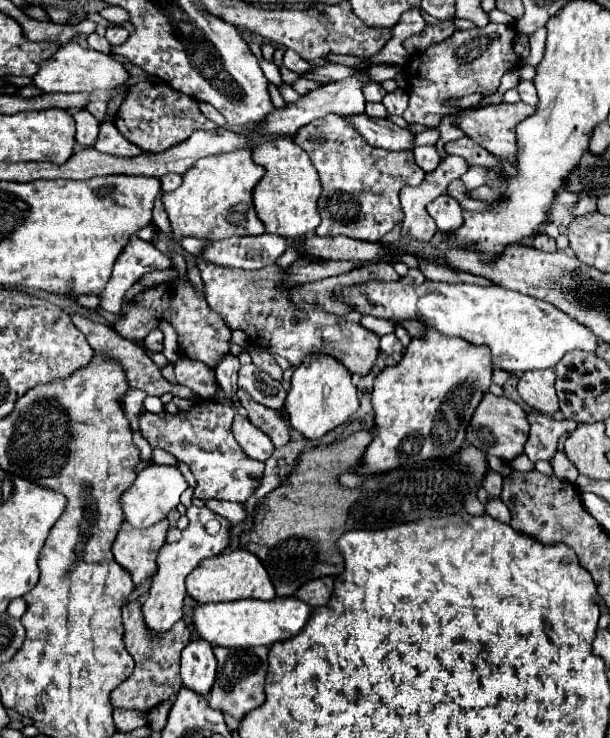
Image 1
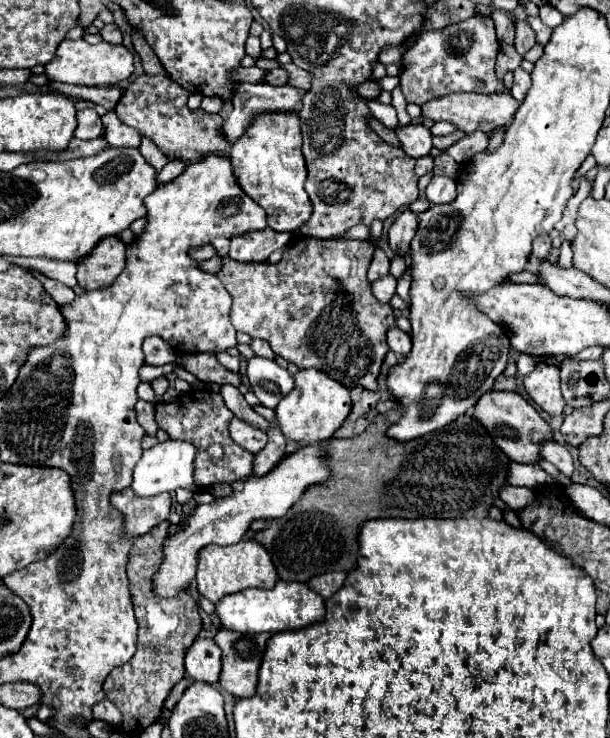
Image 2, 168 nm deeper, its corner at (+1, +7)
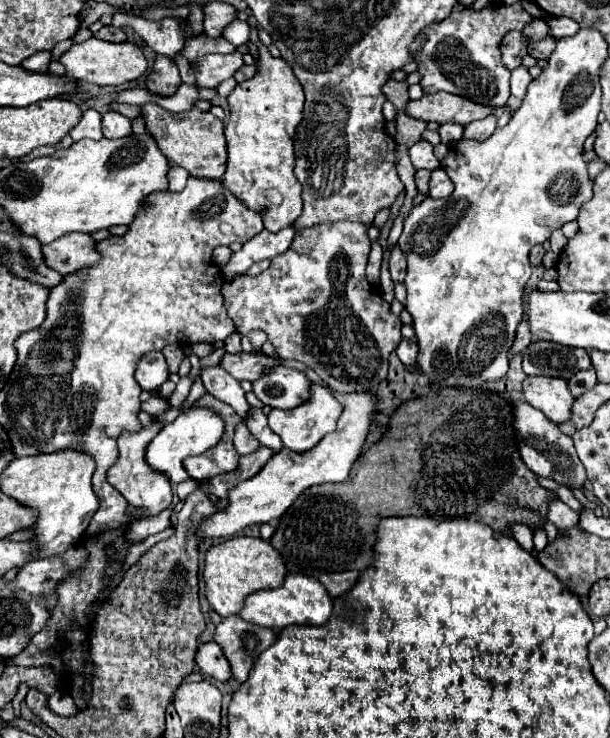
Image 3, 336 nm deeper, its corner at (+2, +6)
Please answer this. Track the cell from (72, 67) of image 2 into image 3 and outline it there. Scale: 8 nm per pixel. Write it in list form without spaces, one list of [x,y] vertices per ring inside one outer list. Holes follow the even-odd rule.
[[[87,39],[83,43],[75,43],[63,57],[59,59],[67,73],[73,73],[73,77],[97,83],[97,85],[121,85],[127,81],[139,79],[147,71],[147,59],[143,55],[143,49],[135,43],[107,43],[101,39]]]

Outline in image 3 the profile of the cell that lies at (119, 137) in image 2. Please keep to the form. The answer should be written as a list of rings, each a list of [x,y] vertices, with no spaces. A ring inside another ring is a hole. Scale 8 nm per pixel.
[[[107,111],[103,115],[103,135],[107,139],[119,139],[129,133],[131,133],[131,119],[127,119],[115,111]]]

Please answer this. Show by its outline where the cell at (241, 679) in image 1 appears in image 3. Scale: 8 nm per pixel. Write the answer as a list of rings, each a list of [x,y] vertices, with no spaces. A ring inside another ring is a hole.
[[[239,615],[225,617],[215,631],[215,641],[223,647],[225,657],[231,663],[233,679],[243,683],[253,667],[253,657],[263,653],[277,639],[273,629],[259,627],[243,621]]]

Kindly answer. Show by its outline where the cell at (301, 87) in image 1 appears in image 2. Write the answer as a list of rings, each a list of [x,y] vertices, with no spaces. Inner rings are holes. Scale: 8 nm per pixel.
[[[284,68],[270,70],[268,76],[266,76],[266,82],[268,84],[288,84],[288,72]]]

